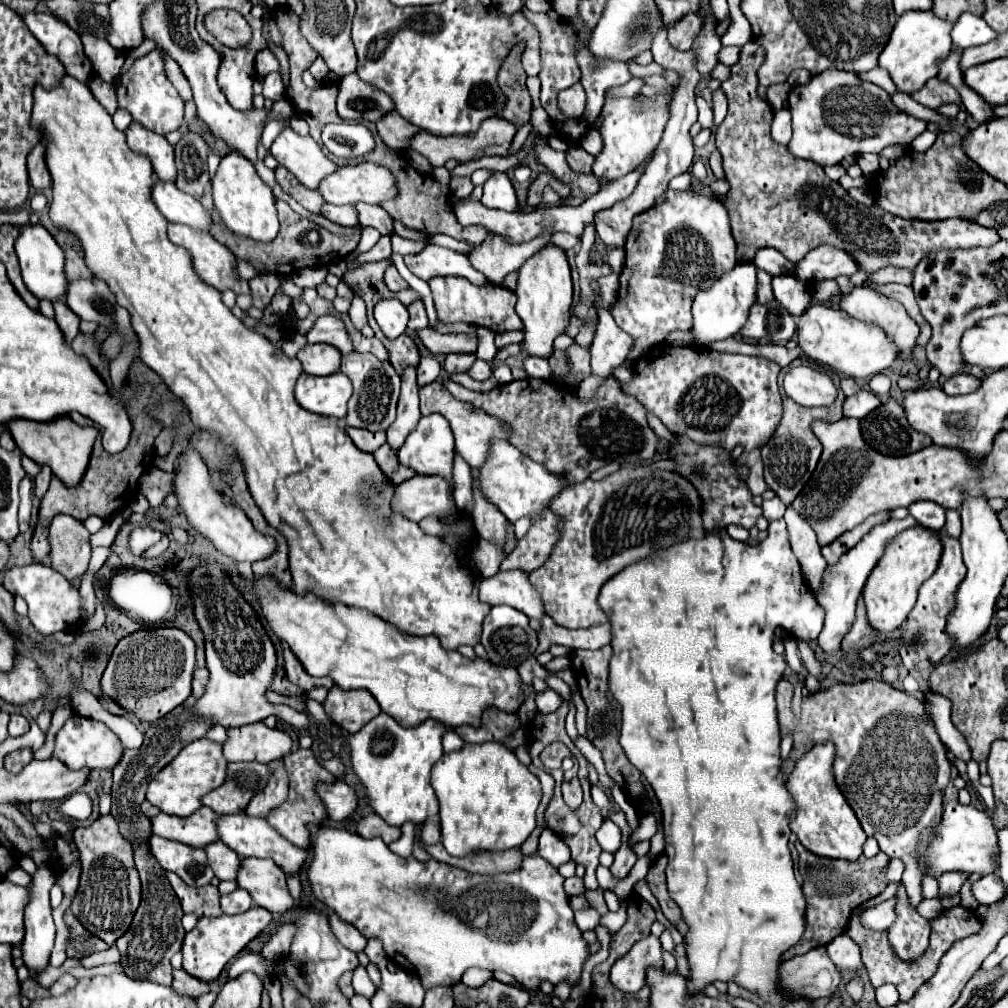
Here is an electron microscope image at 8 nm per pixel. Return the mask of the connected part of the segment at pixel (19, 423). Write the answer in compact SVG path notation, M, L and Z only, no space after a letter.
M69 416L57 418L53 422L29 422L29 420L11 420L9 432L17 444L17 448L37 462L39 466L49 466L53 470L53 476L57 476L67 488L77 488L83 480L83 474L89 464L89 456L95 444L95 438L99 436L99 428L81 428L77 426Z

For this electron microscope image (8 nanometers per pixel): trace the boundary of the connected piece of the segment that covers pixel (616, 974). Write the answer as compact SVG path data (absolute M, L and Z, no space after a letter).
M649 934L633 944L611 968L611 982L623 992L639 992L647 984L647 970L663 968L663 950L659 938Z

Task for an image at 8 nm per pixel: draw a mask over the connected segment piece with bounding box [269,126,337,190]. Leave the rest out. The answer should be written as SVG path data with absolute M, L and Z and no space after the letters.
M289 126L275 138L269 152L311 190L317 190L321 180L337 170L337 164L323 154L321 146L311 136L297 136Z

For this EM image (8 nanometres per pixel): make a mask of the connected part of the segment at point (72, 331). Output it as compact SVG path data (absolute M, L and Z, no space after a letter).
M55 300L53 310L55 310L55 320L65 334L65 340L71 342L73 336L79 332L79 316L75 316L75 312L71 312L71 308L67 308L65 300Z

